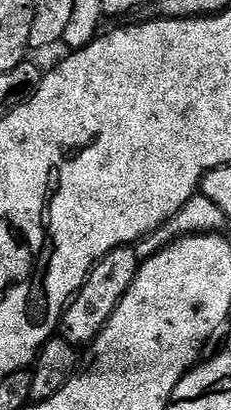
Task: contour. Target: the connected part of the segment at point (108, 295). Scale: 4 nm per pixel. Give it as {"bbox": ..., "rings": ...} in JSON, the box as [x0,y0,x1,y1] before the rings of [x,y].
{"bbox":[62,246,140,346],"rings":[[[131,246],[114,248],[109,254],[105,254],[105,258],[98,260],[88,274],[87,281],[63,310],[62,339],[76,346],[94,344],[96,338],[103,333],[103,327],[107,325],[109,318],[113,318],[113,310],[117,310],[121,298],[125,298],[129,286],[133,286],[133,278],[137,278],[140,263],[134,247]]]}

